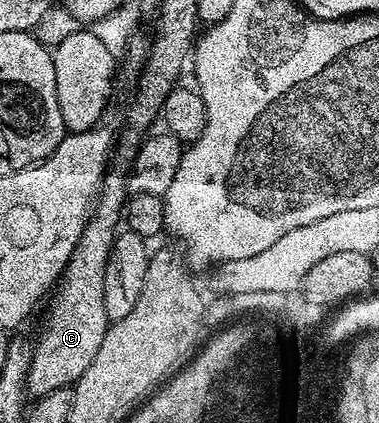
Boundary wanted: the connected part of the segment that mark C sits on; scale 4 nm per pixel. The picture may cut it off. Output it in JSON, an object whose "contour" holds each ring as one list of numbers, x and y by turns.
{"contour":[[107,173,102,179,102,190,90,212,90,219,86,221,84,232,68,260,66,270,58,279,57,287,49,299,52,307,74,310,74,314,50,315,38,334,38,343,32,346,24,390,27,395,34,394,35,399,73,387,80,376,84,376,84,368,92,364,92,356,96,356,100,344,104,344,106,327,111,323,104,308,104,272,108,268,108,256,112,252,114,236,119,229,118,220,120,224,127,199,127,175]]}

